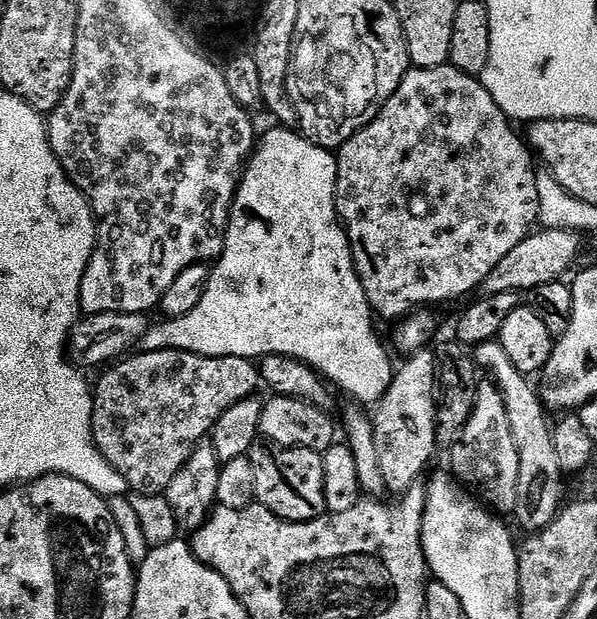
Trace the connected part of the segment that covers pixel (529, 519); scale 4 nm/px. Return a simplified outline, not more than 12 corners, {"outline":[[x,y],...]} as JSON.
{"outline":[[497,340],[474,347],[505,396],[519,457],[514,521],[543,530],[564,505],[548,407]]}

